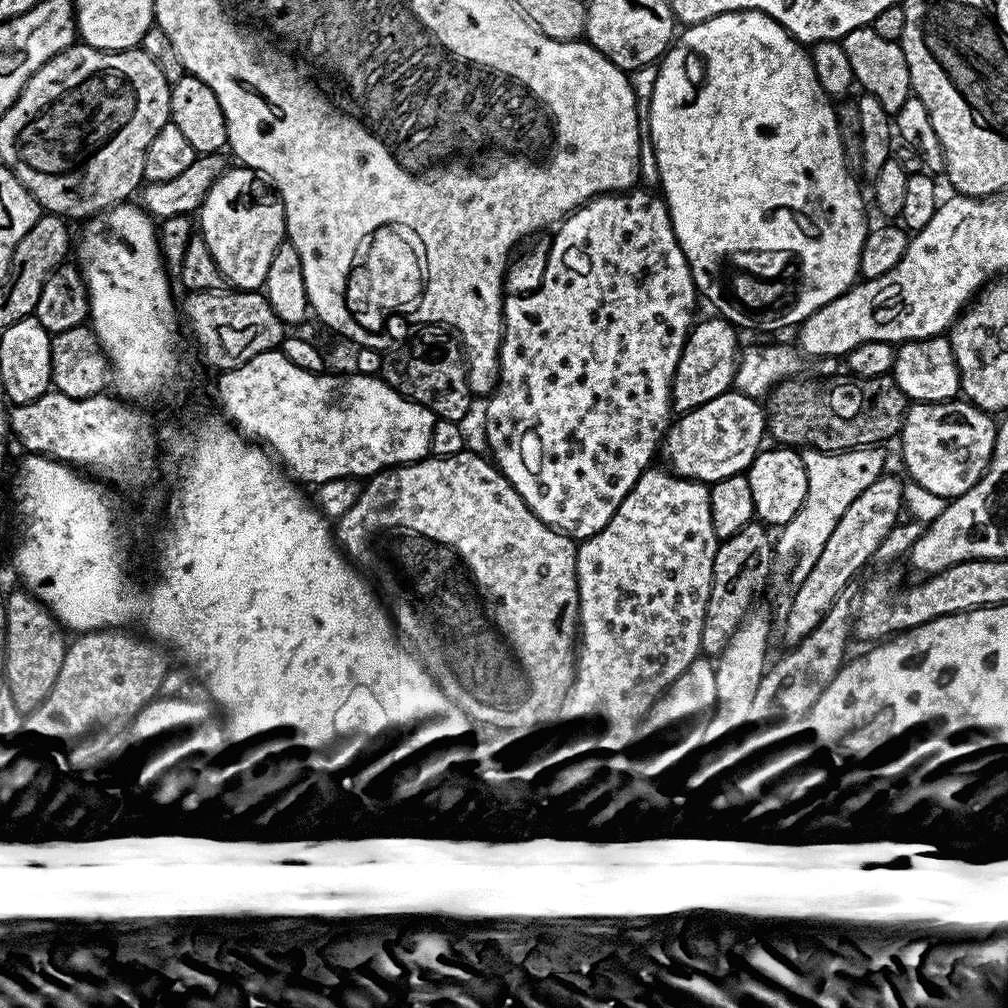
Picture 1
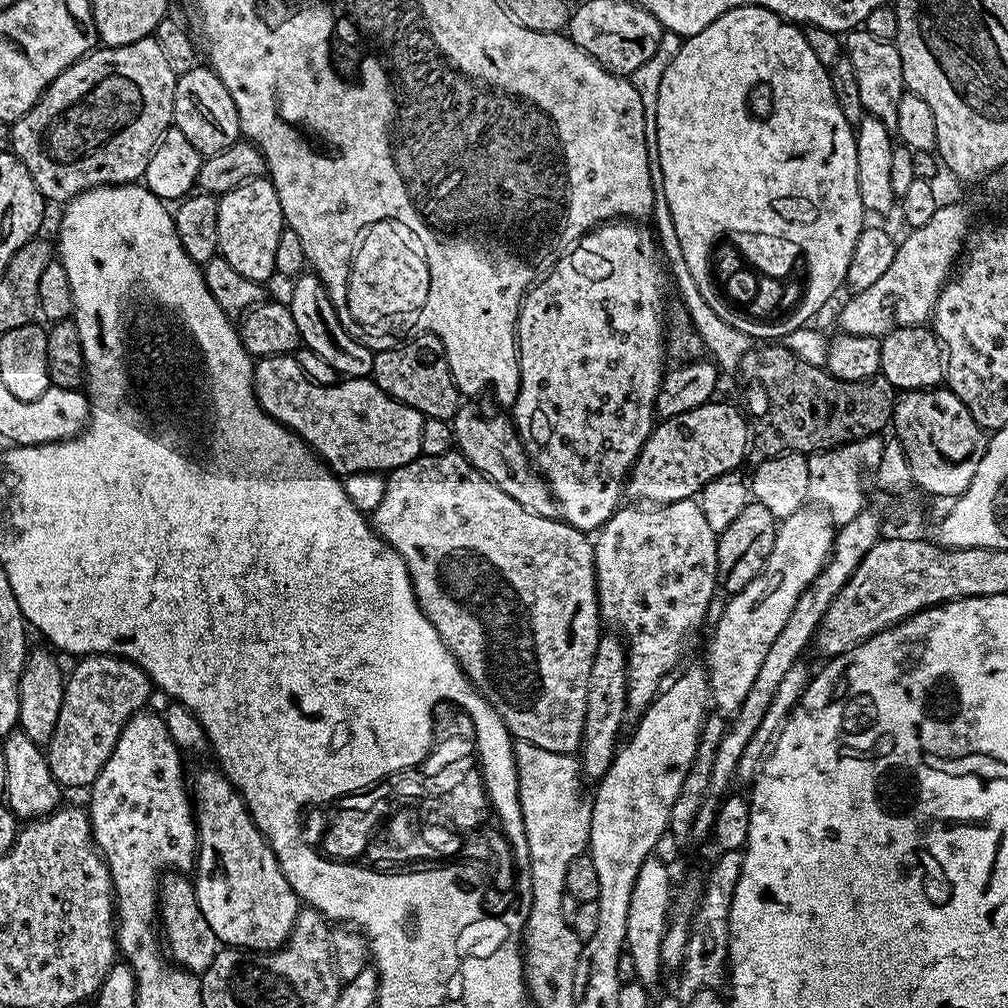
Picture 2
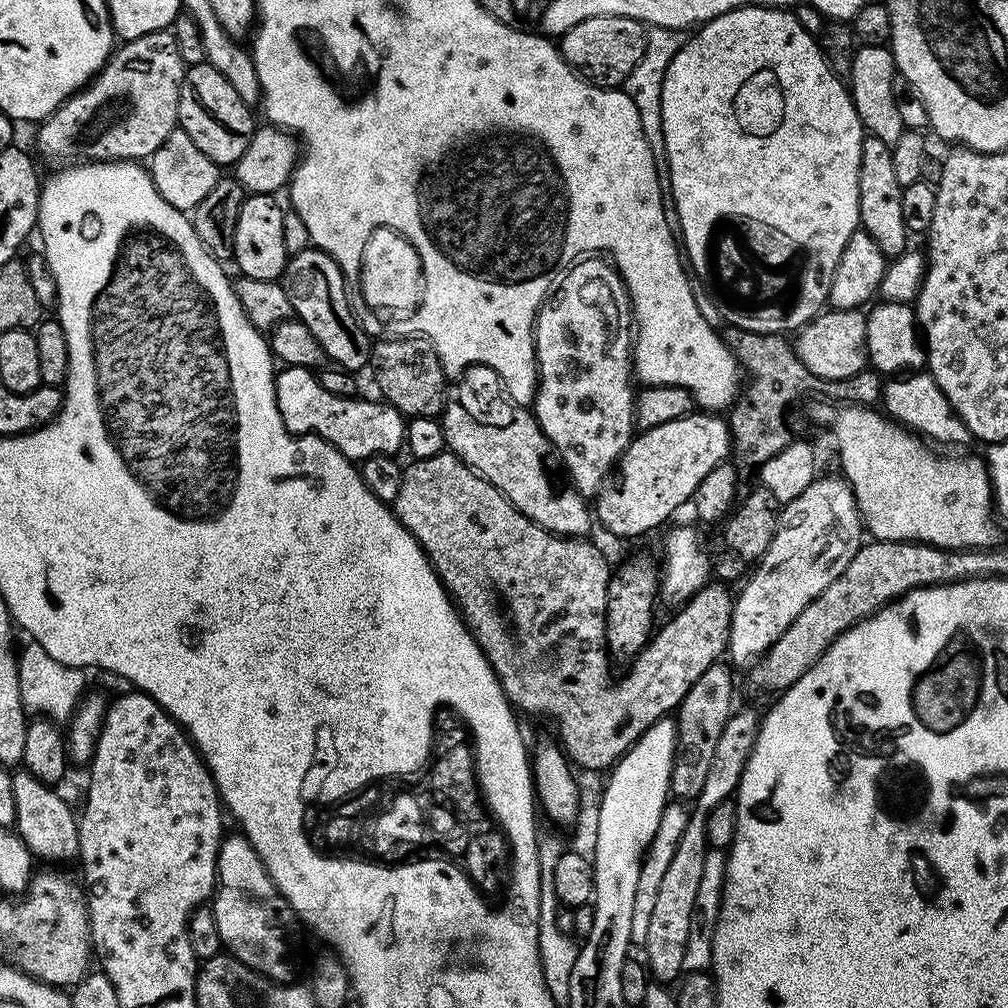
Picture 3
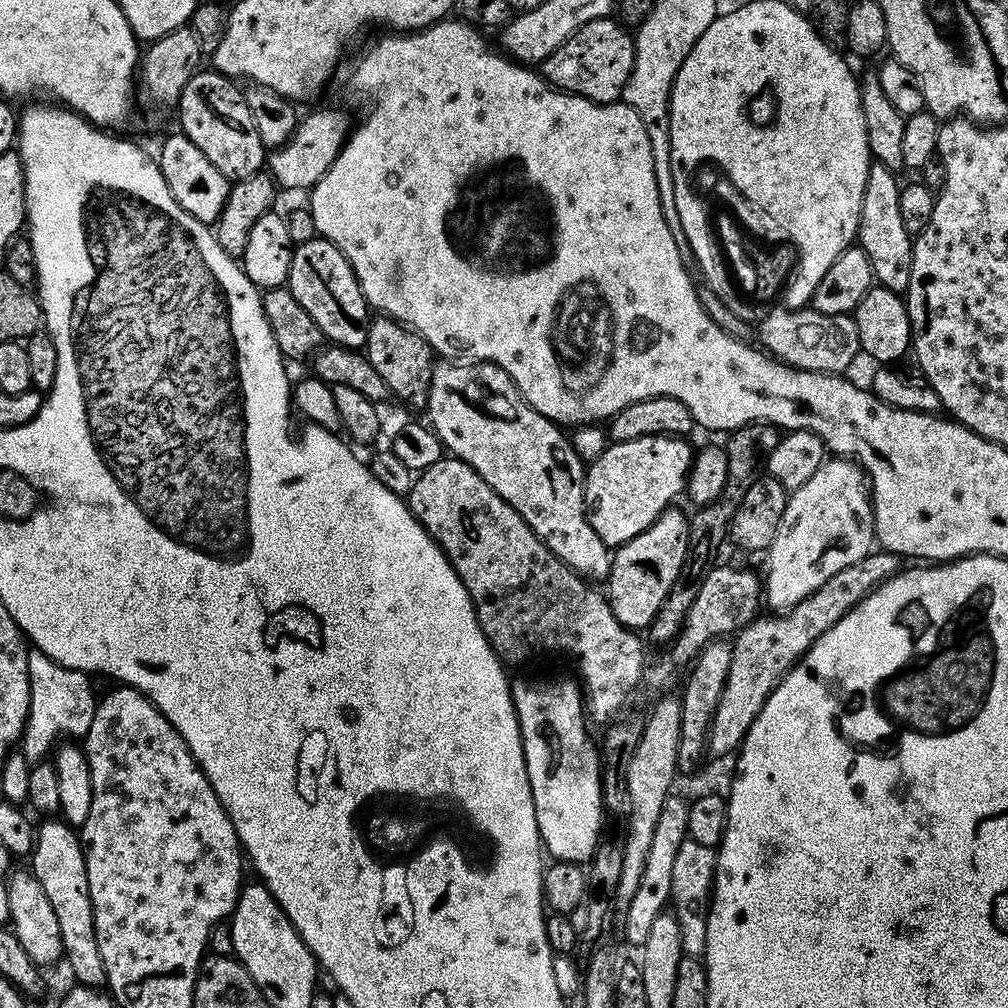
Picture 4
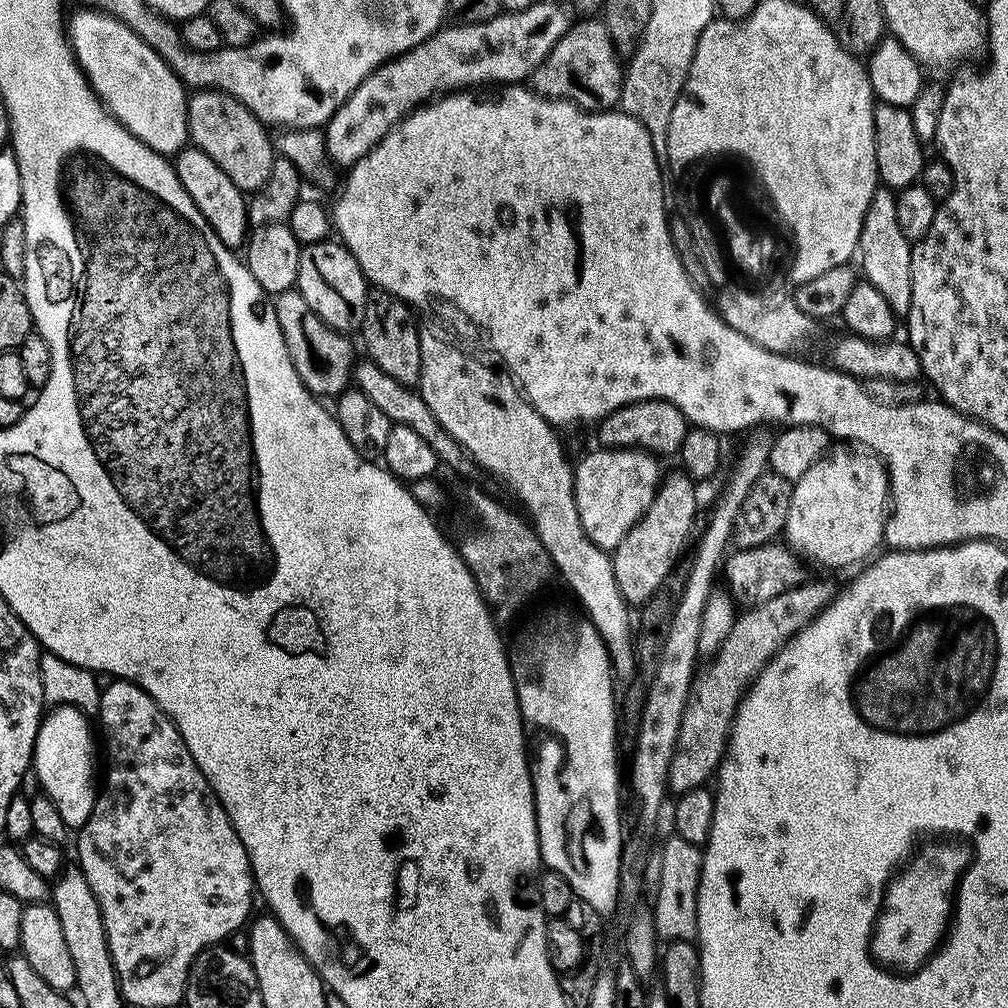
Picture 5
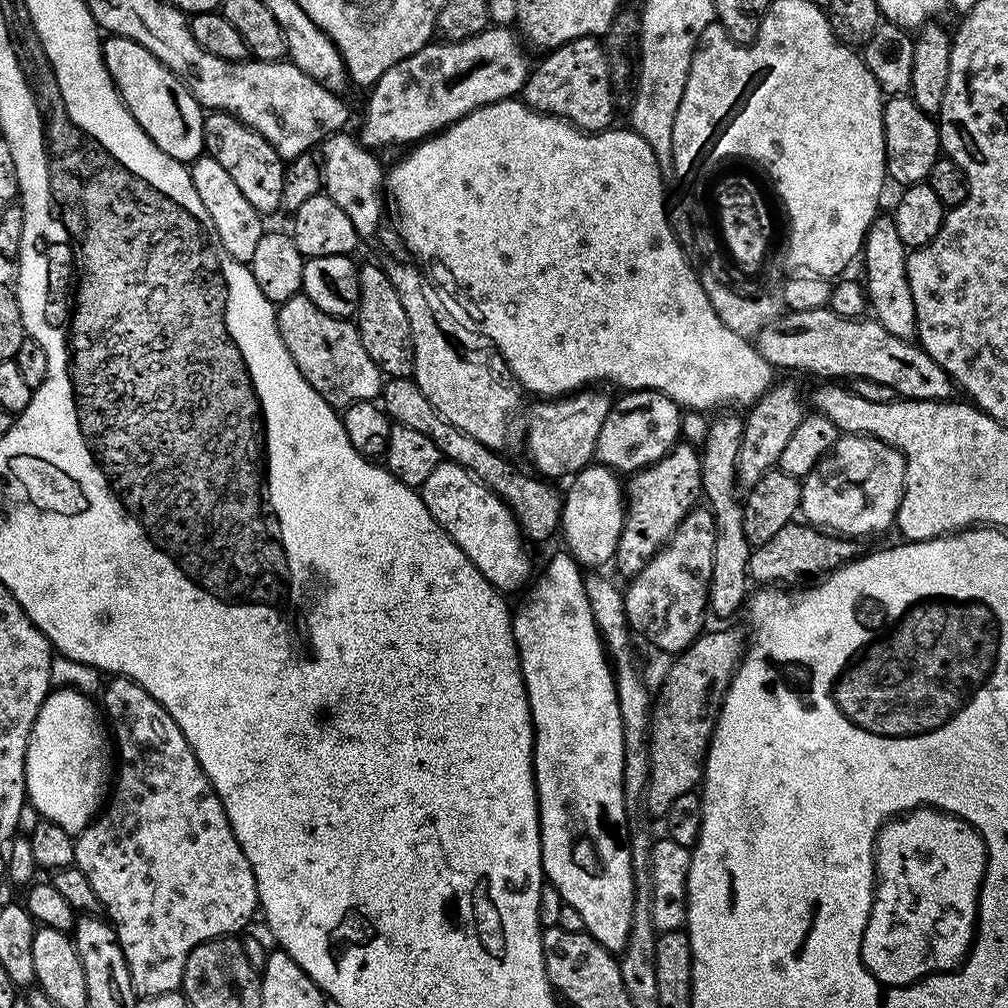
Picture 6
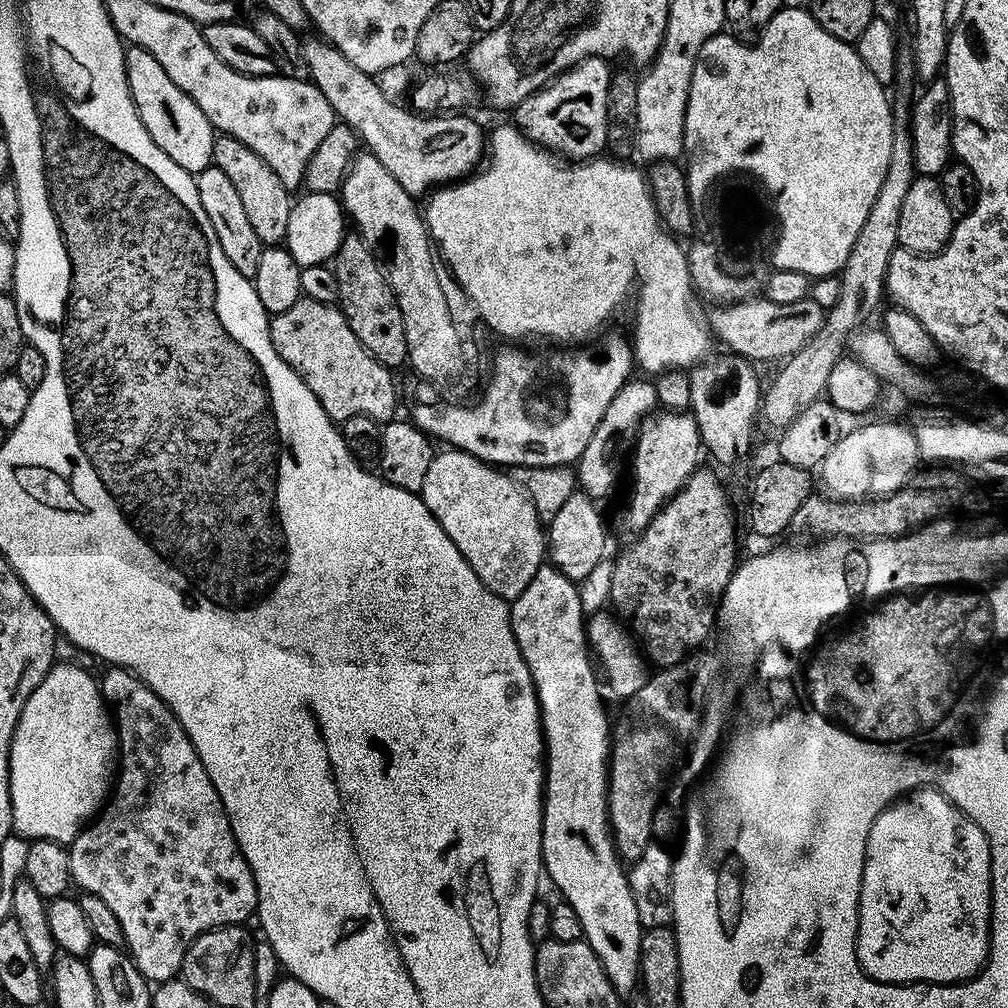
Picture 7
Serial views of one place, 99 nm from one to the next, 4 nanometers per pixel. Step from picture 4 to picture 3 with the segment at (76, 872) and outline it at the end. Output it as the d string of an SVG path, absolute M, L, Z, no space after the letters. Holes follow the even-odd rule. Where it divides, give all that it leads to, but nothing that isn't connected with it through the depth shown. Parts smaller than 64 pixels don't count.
M16 770L12 772L14 786L14 806L16 807L16 823L14 831L22 838L22 842L32 852L33 857L44 860L72 860L80 855L78 842L77 813L56 793L51 784L44 784L33 772Z

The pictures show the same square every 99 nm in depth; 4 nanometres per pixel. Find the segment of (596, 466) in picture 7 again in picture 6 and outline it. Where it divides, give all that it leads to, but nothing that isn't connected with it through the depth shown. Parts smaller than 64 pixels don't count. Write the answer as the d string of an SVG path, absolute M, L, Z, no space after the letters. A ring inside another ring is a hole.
M649 388L628 390L615 397L598 434L595 463L617 474L639 472L641 468L658 463L681 439L681 411L676 401Z

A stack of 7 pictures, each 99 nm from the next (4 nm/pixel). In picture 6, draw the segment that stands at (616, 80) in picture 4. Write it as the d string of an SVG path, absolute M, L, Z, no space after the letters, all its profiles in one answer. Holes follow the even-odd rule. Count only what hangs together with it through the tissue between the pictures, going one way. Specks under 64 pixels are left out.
M583 36L552 49L540 65L533 67L524 84L522 99L530 108L558 116L585 132L603 132L613 123L610 74L603 43L595 36Z

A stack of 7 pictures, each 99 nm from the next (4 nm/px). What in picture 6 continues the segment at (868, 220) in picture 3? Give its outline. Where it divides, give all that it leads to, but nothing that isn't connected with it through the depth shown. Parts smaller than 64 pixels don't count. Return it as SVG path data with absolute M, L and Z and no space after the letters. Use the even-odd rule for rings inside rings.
M880 214L868 227L864 236L862 261L864 260L864 276L862 283L868 293L868 308L871 319L878 321L894 338L916 340L916 311L914 310L914 294L910 294L910 282L906 278L906 262L909 249L905 248L902 238L898 238L898 226L894 226L891 215Z

